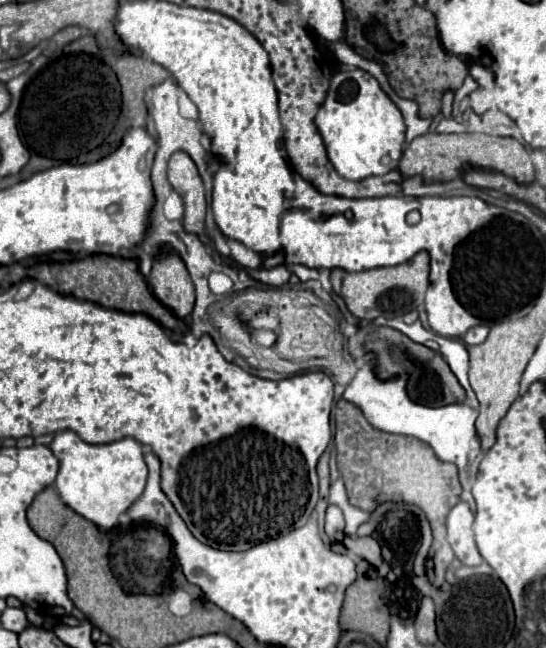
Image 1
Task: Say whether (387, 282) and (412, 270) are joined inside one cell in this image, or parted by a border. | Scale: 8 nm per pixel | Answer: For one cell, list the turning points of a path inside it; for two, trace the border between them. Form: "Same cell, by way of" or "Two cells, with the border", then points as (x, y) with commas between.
Same cell, by way of (401, 281)

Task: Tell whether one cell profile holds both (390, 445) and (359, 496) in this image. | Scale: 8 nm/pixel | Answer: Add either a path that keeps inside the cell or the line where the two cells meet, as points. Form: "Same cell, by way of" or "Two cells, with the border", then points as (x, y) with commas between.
Same cell, by way of (378, 476)

